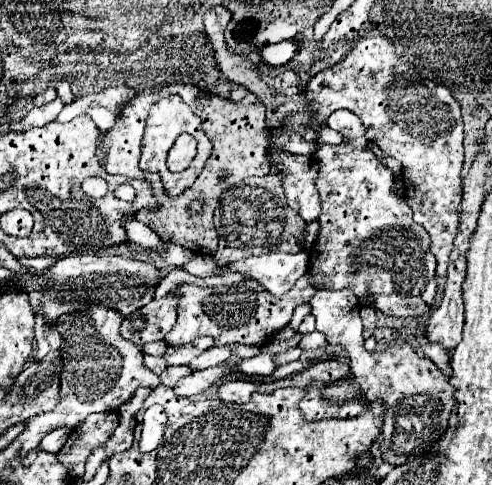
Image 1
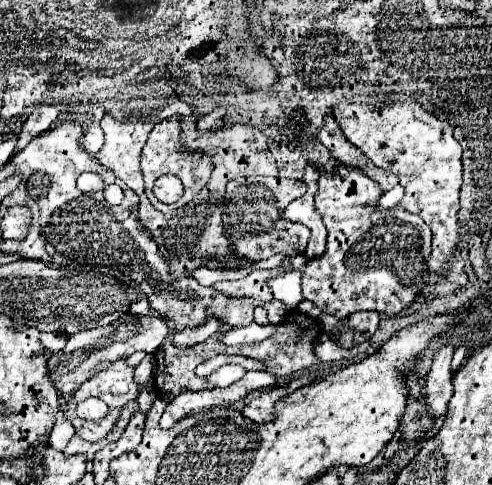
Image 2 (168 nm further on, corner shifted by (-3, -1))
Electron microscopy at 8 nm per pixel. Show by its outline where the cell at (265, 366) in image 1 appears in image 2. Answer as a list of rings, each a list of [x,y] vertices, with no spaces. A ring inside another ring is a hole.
[[[228,364],[228,366],[218,368],[218,370],[216,370],[212,376],[208,376],[208,380],[210,380],[212,384],[216,384],[218,388],[226,388],[226,386],[230,386],[232,382],[240,380],[244,374],[246,374],[246,370],[244,370],[242,366]]]

